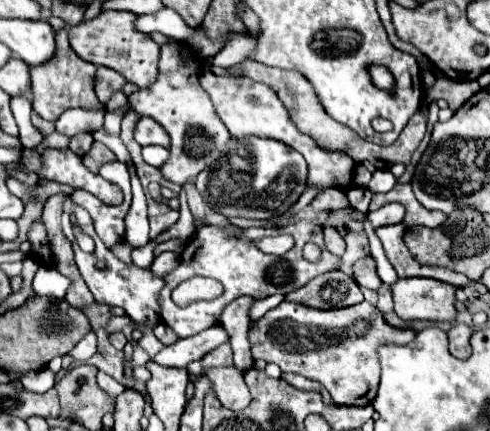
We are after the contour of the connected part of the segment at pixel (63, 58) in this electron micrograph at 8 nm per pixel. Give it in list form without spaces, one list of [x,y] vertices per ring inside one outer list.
[[[58,30],[54,38],[56,38],[54,60],[40,64],[40,66],[30,66],[30,92],[32,92],[34,112],[38,112],[44,120],[58,120],[58,116],[68,108],[90,108],[92,110],[92,108],[102,106],[94,94],[96,66],[82,60],[78,54],[72,52],[64,30]]]

